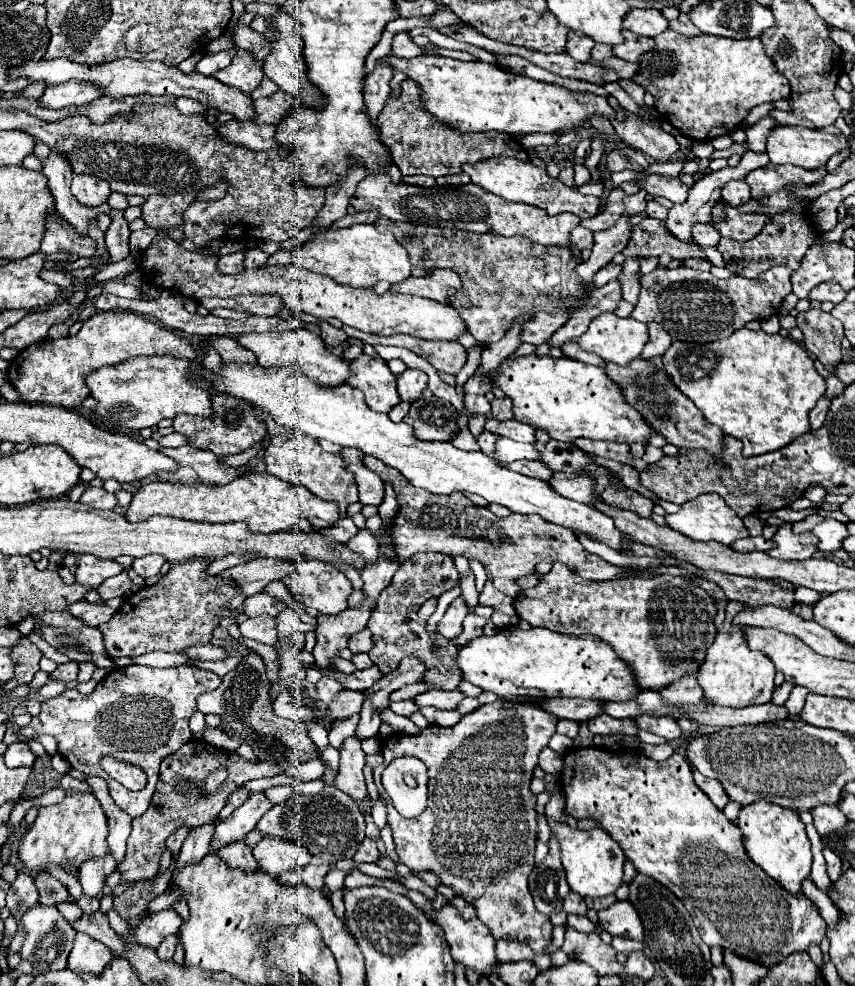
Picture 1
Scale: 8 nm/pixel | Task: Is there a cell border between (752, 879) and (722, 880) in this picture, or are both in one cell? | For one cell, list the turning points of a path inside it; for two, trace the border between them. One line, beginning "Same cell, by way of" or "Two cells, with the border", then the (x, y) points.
Same cell, by way of (738, 880)

